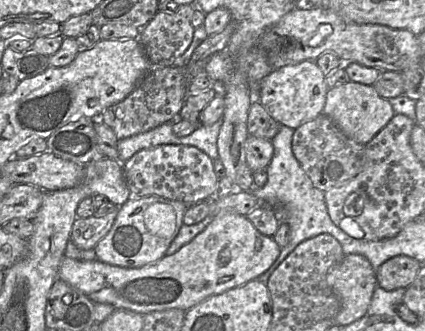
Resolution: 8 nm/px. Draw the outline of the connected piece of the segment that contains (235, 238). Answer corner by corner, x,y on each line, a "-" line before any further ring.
235,211
210,217
206,228
173,255
140,268
123,268
100,260
64,257
58,279
70,284
94,303
105,303
145,315
166,309
187,311
213,295
258,279
279,257
281,247
261,234
252,222

